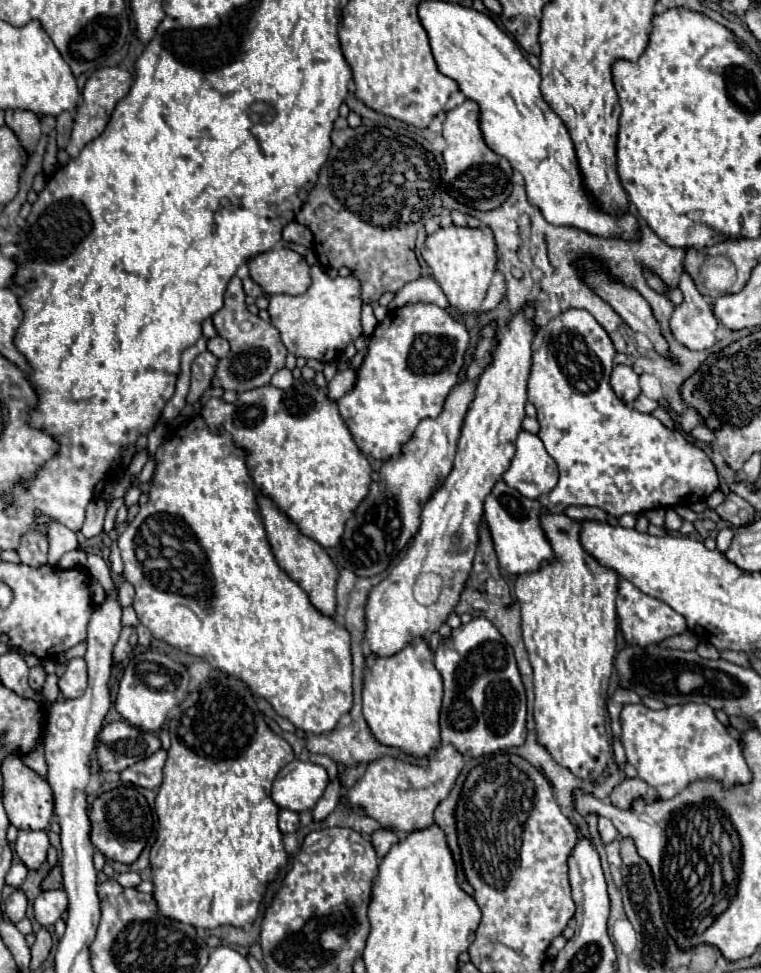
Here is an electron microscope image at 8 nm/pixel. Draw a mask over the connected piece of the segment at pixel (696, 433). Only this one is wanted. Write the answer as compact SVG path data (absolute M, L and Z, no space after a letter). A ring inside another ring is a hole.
M704 423L696 426L691 432L691 437L695 441L710 443L715 440L714 432L709 429Z

